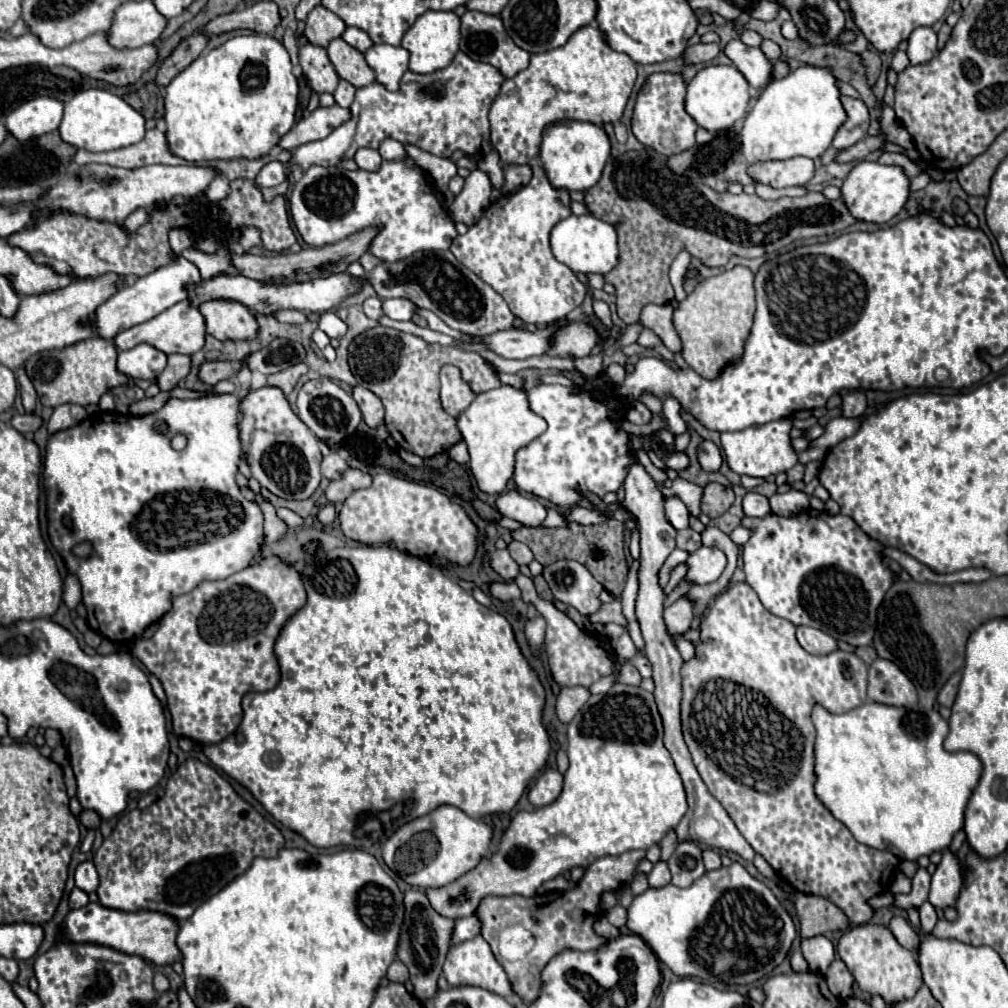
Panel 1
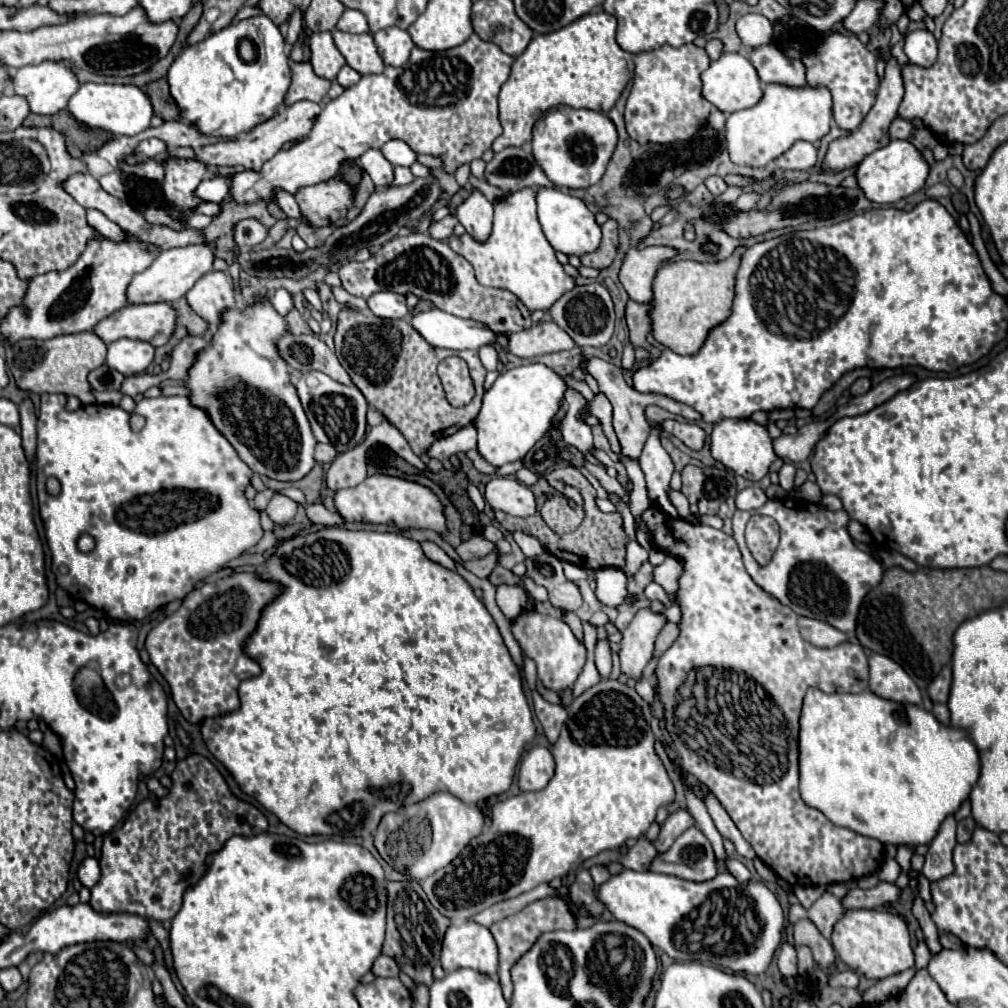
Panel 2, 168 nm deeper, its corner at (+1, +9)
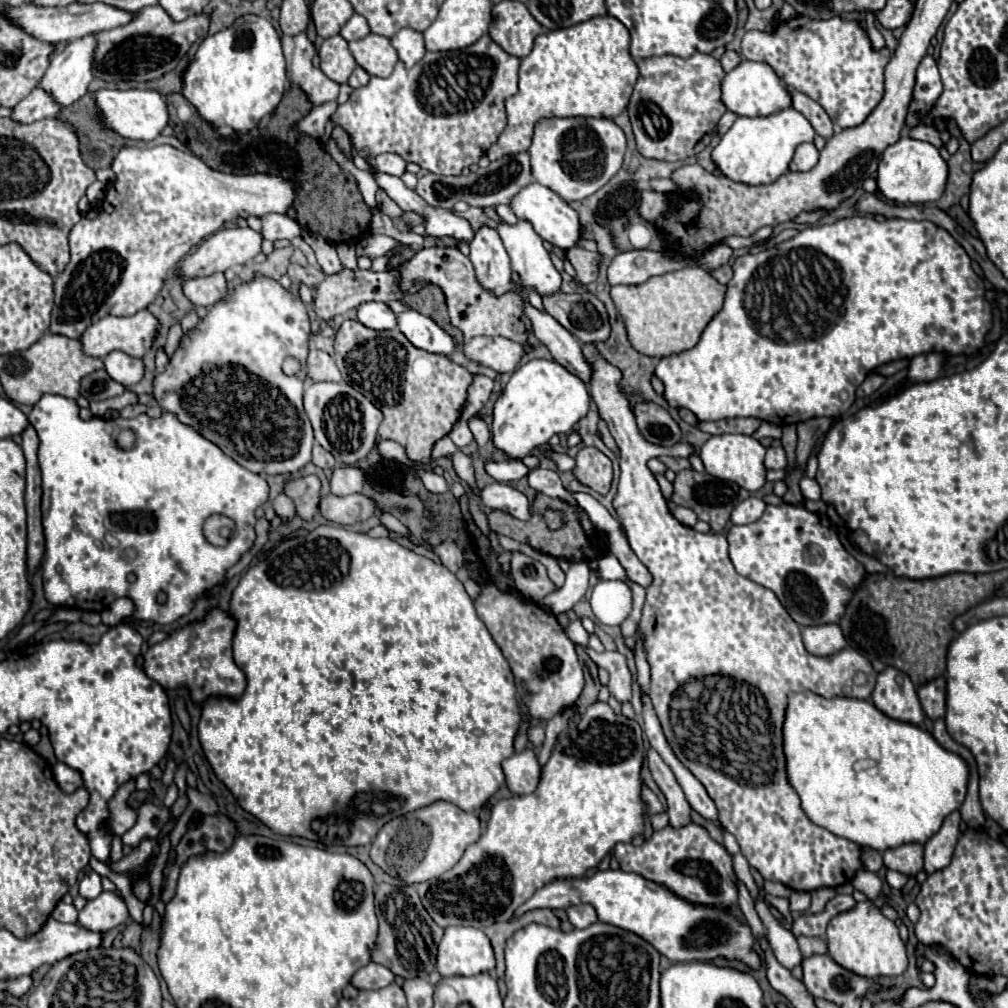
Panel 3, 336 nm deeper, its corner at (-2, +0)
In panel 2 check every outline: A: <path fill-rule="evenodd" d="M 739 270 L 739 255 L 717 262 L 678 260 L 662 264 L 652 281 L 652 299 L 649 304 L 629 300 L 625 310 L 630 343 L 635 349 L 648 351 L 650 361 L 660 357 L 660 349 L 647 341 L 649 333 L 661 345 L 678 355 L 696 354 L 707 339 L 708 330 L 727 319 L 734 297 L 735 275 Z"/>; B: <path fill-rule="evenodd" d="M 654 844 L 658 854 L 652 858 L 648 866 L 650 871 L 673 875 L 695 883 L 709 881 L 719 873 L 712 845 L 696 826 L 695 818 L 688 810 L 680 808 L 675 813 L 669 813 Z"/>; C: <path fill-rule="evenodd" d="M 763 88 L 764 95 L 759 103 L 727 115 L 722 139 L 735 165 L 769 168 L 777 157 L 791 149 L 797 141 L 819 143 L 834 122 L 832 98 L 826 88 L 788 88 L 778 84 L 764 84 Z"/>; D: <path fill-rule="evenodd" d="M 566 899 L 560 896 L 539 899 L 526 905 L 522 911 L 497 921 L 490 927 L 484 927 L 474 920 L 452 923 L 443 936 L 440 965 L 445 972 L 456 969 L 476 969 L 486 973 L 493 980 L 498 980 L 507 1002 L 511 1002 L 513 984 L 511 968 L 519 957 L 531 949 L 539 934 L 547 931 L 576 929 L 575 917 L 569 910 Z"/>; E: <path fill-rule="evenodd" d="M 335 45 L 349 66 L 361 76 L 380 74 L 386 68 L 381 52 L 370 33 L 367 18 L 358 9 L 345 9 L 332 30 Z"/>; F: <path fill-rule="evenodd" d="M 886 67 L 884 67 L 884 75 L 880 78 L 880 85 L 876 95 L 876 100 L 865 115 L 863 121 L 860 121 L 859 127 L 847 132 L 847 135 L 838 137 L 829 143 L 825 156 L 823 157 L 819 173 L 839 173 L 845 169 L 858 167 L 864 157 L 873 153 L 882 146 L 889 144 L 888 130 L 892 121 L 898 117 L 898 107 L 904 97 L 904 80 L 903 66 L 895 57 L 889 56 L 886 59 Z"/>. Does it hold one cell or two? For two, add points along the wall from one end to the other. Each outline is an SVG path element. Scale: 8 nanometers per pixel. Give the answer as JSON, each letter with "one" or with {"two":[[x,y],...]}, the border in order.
{"A":{"two":[[649,304],[650,308],[647,315],[650,320],[650,332]]},"B":{"two":[[695,826],[686,828],[666,850],[658,853]]},"C":"one","D":{"two":[[488,927],[497,947],[498,979]]},"E":{"two":[[336,28],[354,33],[369,32]]},"F":"one"}

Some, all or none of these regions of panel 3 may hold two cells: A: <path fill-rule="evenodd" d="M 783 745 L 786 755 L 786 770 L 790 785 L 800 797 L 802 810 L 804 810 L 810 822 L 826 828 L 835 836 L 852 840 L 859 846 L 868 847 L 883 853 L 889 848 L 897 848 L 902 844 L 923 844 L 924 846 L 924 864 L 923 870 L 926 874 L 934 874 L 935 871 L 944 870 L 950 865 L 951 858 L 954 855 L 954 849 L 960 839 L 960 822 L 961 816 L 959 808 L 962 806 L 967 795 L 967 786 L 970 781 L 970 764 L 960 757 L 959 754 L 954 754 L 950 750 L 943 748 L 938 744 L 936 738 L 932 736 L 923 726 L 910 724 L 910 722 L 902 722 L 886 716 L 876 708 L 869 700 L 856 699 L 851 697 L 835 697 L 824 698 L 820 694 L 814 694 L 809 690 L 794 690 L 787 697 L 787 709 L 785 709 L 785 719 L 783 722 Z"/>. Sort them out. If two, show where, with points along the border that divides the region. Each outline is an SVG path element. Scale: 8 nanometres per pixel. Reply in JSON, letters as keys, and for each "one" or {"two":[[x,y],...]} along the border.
{"A":{"two":[[958,811],[953,810],[923,845]]}}

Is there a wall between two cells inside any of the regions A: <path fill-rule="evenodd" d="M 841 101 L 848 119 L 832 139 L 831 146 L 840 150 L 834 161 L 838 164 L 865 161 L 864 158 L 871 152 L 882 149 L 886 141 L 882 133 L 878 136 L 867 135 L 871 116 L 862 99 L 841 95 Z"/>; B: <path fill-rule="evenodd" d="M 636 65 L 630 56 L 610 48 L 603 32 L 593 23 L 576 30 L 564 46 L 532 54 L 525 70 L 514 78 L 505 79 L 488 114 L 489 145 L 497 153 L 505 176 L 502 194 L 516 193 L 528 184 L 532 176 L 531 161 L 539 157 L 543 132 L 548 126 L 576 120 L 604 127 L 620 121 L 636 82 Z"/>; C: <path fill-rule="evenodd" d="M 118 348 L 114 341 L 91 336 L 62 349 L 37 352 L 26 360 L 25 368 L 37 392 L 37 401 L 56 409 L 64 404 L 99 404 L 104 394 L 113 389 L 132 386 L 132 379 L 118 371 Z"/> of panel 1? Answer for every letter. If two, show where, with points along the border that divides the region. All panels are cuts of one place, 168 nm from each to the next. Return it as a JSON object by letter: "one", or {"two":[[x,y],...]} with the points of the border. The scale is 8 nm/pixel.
{"A":{"two":[[866,134],[854,145],[849,145],[840,151]]},"B":{"two":[[530,163],[511,164],[503,167]]},"C":"one"}

